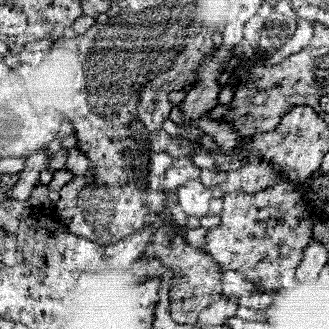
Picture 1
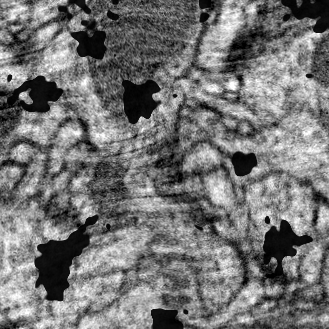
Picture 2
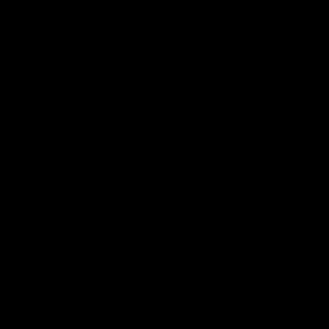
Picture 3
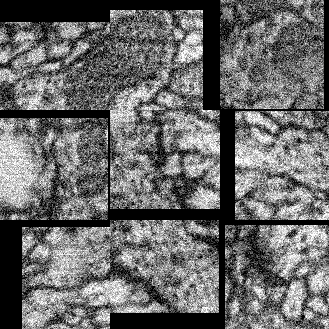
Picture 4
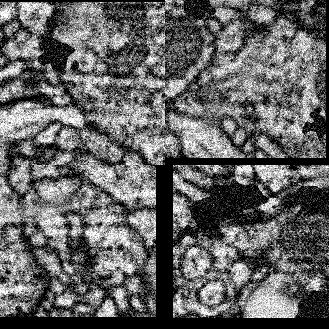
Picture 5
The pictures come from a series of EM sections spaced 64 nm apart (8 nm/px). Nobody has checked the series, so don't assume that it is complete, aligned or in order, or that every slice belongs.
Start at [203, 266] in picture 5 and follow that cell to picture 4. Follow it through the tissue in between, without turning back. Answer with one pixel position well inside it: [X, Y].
[0, 125]

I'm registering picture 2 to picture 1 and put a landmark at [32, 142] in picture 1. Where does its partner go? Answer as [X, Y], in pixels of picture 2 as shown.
[34, 125]

